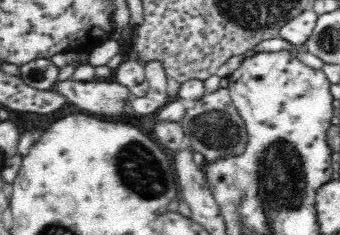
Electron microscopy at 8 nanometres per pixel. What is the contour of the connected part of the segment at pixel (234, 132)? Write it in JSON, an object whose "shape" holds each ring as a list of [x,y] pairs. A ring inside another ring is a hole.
{"shape":[[[219,88],[196,100],[195,105],[185,111],[181,124],[185,128],[186,146],[193,153],[203,155],[205,164],[215,163],[219,159],[240,157],[246,151],[247,126],[235,109],[228,88]]]}

